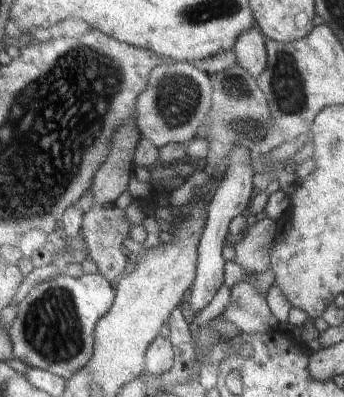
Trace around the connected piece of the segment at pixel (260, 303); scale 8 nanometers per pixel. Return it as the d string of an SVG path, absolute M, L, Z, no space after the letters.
M240 281L231 287L231 304L222 314L243 333L268 333L279 326L265 294L253 282Z

